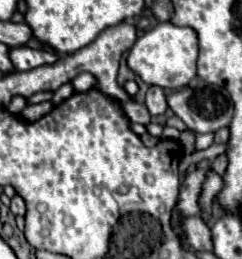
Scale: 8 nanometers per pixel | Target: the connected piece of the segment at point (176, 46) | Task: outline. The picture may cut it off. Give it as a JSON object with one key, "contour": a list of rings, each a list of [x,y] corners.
{"contour":[[[160,22],[146,34],[142,34],[128,54],[128,66],[146,82],[162,86],[166,92],[180,90],[196,78],[198,60],[198,38],[194,30],[174,26],[172,22]]]}

